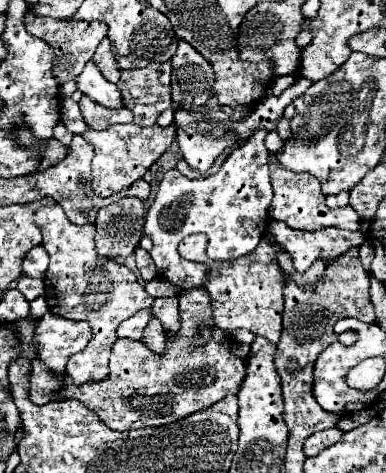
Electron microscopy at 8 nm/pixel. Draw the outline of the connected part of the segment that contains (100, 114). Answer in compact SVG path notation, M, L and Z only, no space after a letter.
M86 94L82 96L80 100L80 110L82 110L82 116L86 120L86 124L90 128L96 128L96 130L104 130L112 124L132 124L134 122L134 116L132 112L122 106L122 108L106 108L106 106L100 106L96 102L92 102Z

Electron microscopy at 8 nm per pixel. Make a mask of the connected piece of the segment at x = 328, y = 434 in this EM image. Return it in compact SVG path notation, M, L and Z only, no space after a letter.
M330 428L330 430L324 430L324 432L316 432L312 434L306 442L304 442L304 454L306 456L316 456L318 452L322 452L324 448L336 444L340 438L342 438L342 430L340 428Z

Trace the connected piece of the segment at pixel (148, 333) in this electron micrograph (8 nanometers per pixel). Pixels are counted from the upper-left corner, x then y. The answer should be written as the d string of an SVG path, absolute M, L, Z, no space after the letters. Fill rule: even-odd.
M152 318L144 330L144 344L148 344L154 352L164 352L164 340L166 340L166 334L164 334L164 328L160 326L160 320L158 318Z

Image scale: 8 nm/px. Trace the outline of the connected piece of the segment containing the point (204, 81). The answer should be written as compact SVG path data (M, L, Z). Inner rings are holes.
M180 40L172 56L172 102L178 108L204 106L212 96L214 70L208 60L188 42Z

